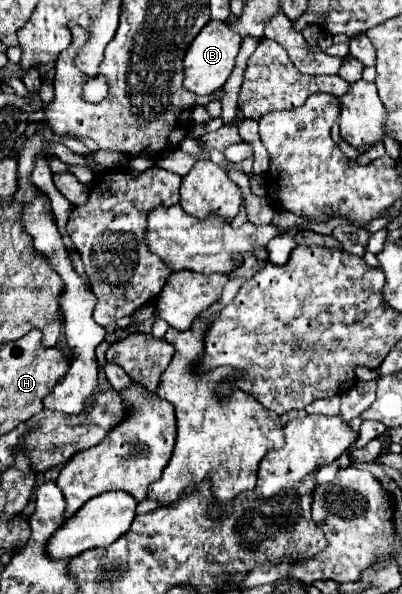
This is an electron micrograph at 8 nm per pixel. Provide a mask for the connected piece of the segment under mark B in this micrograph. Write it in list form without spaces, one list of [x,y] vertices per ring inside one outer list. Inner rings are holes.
[[[211,20],[203,30],[201,30],[201,36],[197,36],[197,40],[193,40],[193,44],[189,46],[189,52],[185,54],[185,88],[193,94],[213,94],[217,88],[221,88],[233,68],[235,68],[235,58],[239,54],[239,48],[241,48],[241,36],[231,30],[231,26],[227,22],[217,22],[217,20]]]

